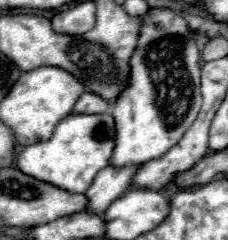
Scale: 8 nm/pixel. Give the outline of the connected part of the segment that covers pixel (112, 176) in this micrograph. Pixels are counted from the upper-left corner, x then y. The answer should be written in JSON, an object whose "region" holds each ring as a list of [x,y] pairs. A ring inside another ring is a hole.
{"region":[[[106,166],[102,172],[98,172],[92,186],[84,192],[84,196],[88,198],[86,210],[102,214],[118,196],[130,190],[130,180],[136,170],[138,166],[126,166],[126,168]]]}

